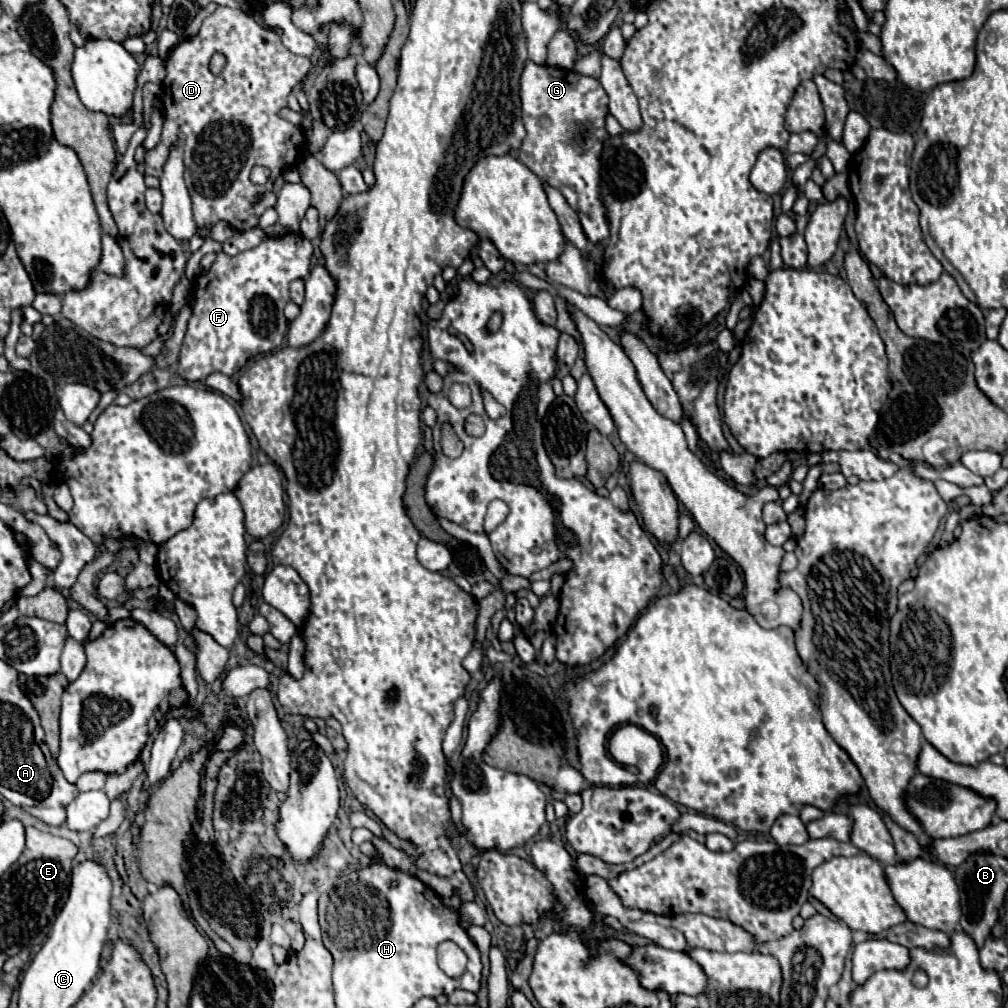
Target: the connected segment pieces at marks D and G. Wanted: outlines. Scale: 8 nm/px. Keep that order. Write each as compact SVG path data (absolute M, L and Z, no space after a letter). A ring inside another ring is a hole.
M219 6L211 16L203 20L203 26L197 36L187 38L179 42L169 58L165 60L165 70L167 76L163 80L163 134L161 142L153 148L147 150L145 154L145 166L161 168L165 166L165 160L169 158L169 148L177 144L177 130L179 130L179 140L183 142L183 164L185 164L185 184L193 200L193 216L197 226L209 226L215 224L217 220L225 220L233 230L245 232L251 230L259 224L261 214L267 208L273 208L277 198L271 192L273 180L281 174L281 170L295 166L301 162L303 150L305 150L305 136L299 130L299 126L293 126L287 120L281 120L277 116L279 108L287 106L287 96L311 72L311 58L309 56L297 56L291 54L277 32L271 28L259 26L251 16L247 16L243 10L233 10L227 6ZM219 52L227 58L227 64L223 66L221 74L213 74L209 70L211 56ZM253 166L265 166L271 170L271 178L267 184L257 186L249 180L249 174ZM257 194L263 194L263 200L253 206L253 198Z
M527 62L519 80L519 96L527 130L519 148L519 160L541 180L563 192L591 244L607 240L609 226L599 200L599 154L609 134L603 120L607 114L607 94L599 80Z

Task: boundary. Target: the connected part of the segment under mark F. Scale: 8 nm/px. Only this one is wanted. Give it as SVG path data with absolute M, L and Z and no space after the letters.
M299 234L267 236L259 246L237 256L217 254L209 272L197 278L193 316L179 352L177 376L185 382L205 380L213 372L233 376L251 356L275 350L287 334L283 306L289 302L289 284L309 276L313 244Z

